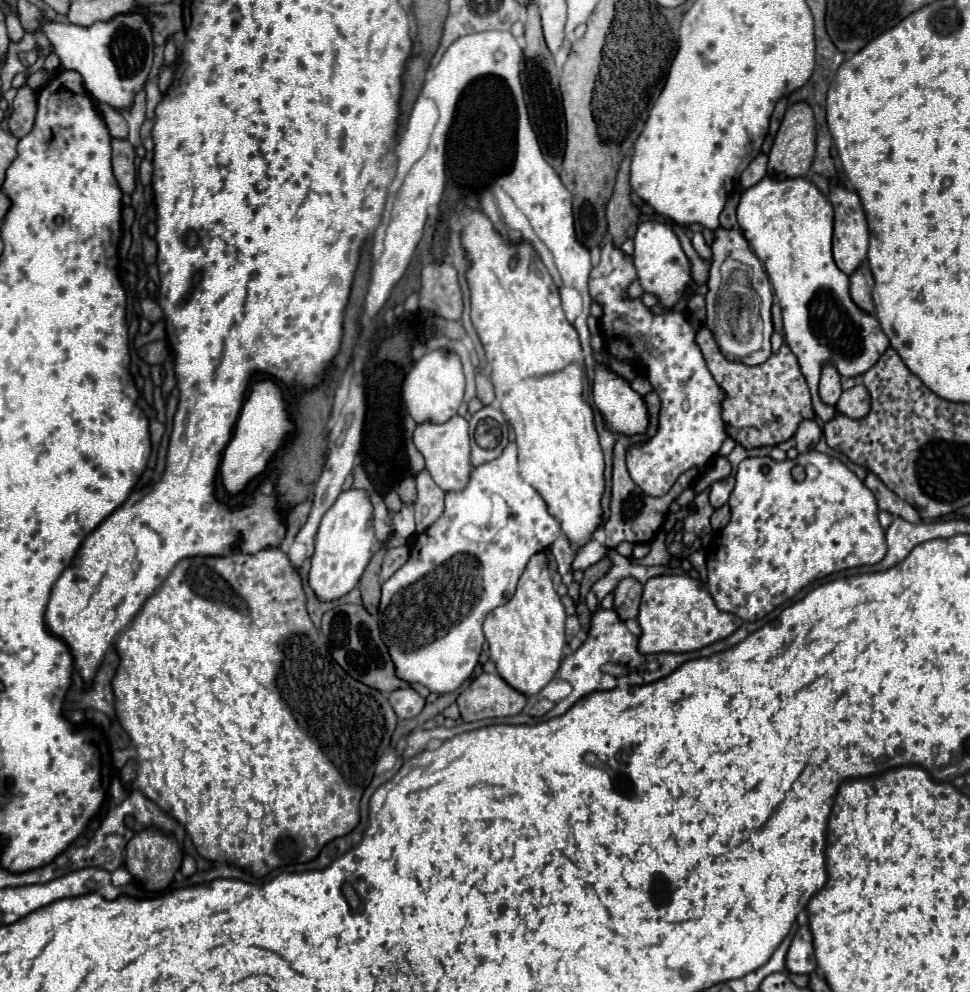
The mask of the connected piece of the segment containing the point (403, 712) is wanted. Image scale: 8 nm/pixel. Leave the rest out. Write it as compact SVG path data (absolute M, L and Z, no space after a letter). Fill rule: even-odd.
M400 689L390 693L390 705L394 707L398 719L414 719L424 709L424 699L414 689Z

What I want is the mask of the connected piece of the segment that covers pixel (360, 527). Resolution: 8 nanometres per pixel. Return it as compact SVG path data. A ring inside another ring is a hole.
M348 489L342 491L332 509L322 517L318 527L312 567L308 573L308 585L320 601L336 601L348 595L356 585L366 565L370 563L376 551L376 537L372 525L372 505L366 491Z

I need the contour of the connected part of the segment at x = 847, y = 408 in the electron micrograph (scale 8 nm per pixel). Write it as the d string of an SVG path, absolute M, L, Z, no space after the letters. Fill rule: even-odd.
M854 385L852 389L846 389L836 403L836 411L850 417L850 419L862 419L870 411L870 393L864 385Z

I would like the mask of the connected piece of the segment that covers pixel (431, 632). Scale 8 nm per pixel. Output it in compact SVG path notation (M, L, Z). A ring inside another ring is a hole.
M508 443L494 461L476 467L466 489L446 493L444 503L440 519L428 531L416 535L406 565L382 585L378 613L382 641L396 663L396 675L410 683L422 683L432 693L450 693L472 675L484 645L482 623L486 615L512 597L530 557L548 549L560 533L560 523L548 513L542 495L520 477L514 443Z

